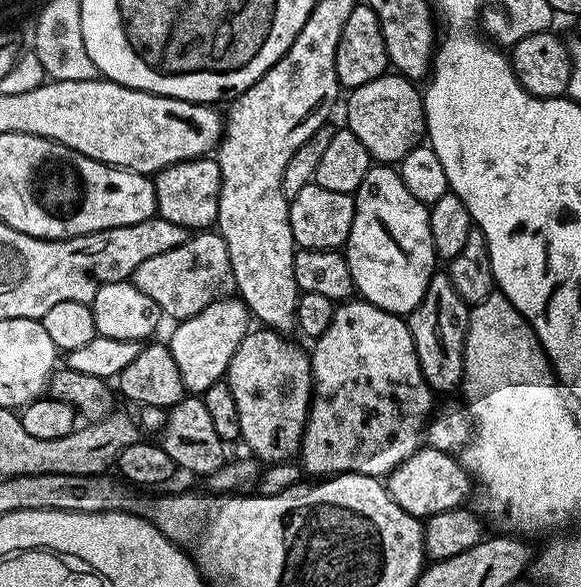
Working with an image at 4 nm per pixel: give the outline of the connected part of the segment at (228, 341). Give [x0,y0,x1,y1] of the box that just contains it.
[166,298,250,394]

